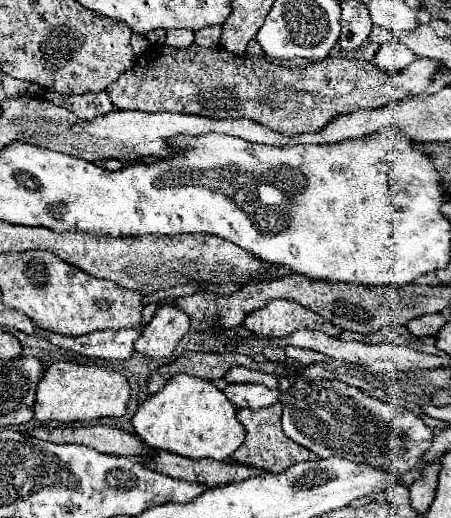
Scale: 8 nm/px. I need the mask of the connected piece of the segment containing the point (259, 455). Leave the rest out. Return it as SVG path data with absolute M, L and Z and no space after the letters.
M279 402L273 404L273 406L267 406L267 408L259 408L259 410L249 410L249 408L237 410L237 418L245 426L247 438L245 438L245 444L241 444L239 450L233 452L233 456L231 456L233 462L263 468L267 472L281 472L281 470L287 470L289 466L297 464L297 462L317 460L317 454L299 446L297 442L289 440L283 434L283 430L281 430L281 410L283 410L283 406Z

